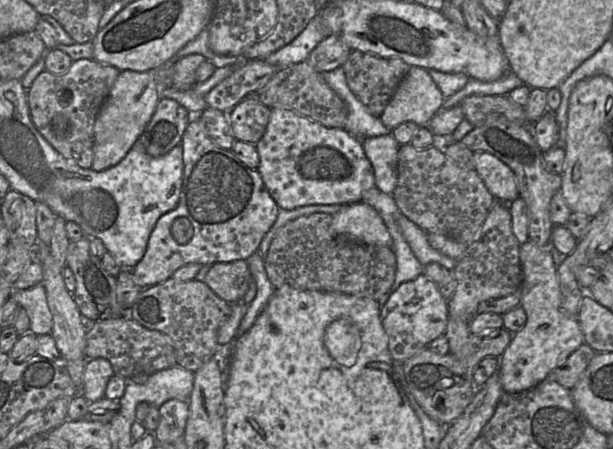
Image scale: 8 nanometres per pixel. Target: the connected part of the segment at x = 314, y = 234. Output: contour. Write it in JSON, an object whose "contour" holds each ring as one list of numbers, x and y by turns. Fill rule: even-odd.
{"contour":[[314,213,290,221,276,233,264,258,265,270,275,289,289,286,300,290,343,293,378,301,395,282,397,263,390,247,369,245,340,237,332,229,332,216]]}

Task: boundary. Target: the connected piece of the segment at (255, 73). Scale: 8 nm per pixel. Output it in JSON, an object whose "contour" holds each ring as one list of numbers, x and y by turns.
{"contour":[[264,59,244,61,205,96,208,108,229,112,248,93,263,87,279,71]]}

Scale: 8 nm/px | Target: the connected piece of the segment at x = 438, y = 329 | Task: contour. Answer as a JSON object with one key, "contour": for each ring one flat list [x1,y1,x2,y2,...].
{"contour":[[421,274,416,279,402,283,380,309,381,323,388,337,388,349,394,361,403,363,434,339,446,332,448,300,440,293,438,285]]}

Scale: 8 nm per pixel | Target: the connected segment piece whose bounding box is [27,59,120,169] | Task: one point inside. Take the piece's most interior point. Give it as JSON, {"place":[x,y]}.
{"place":[63,108]}

